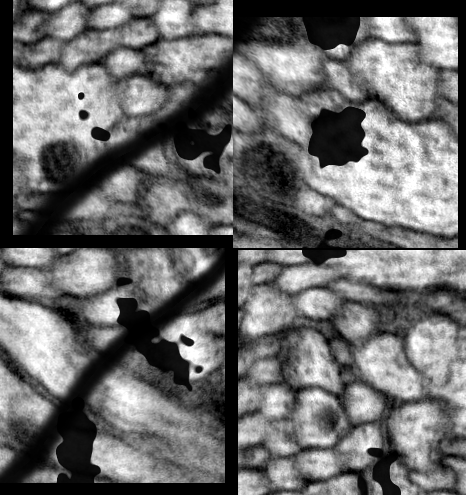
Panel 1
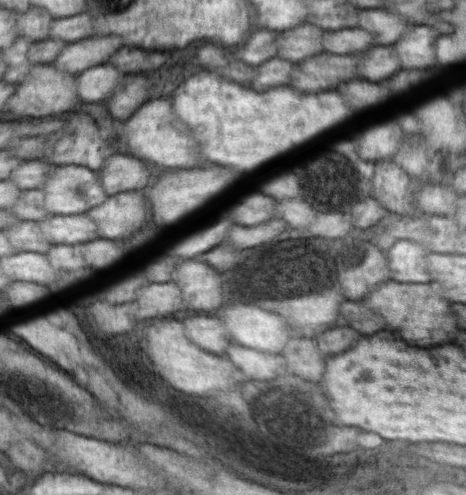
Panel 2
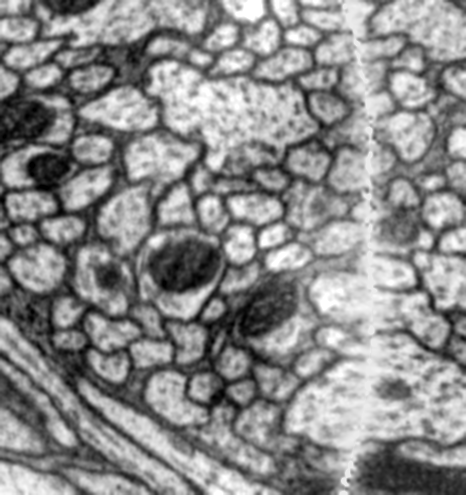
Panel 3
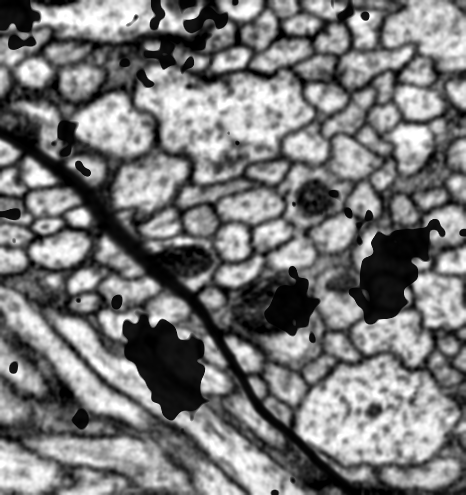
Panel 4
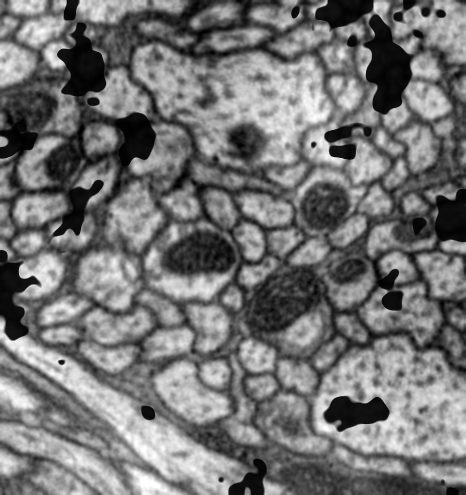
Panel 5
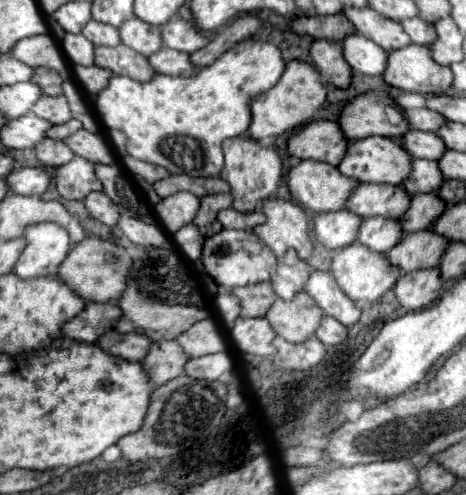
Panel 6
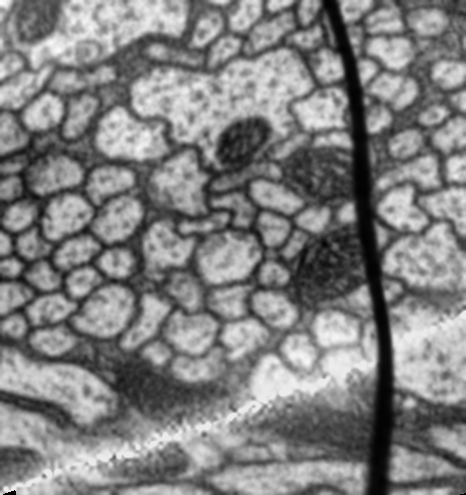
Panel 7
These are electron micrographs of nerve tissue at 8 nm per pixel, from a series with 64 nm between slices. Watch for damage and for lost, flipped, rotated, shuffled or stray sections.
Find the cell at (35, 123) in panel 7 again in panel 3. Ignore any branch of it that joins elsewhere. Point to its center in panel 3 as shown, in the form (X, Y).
(46, 77)

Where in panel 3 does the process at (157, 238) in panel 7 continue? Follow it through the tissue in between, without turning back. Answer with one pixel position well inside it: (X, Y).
(125, 218)

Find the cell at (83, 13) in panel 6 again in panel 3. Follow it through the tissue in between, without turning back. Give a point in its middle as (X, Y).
(327, 21)

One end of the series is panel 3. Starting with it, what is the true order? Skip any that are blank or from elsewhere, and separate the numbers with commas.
3, 4, 5, 1, 2, 6, 7

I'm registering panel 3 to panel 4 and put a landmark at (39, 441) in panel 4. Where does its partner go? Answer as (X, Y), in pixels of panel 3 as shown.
(45, 465)

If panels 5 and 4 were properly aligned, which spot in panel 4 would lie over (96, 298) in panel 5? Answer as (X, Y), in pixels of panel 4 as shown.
(124, 264)

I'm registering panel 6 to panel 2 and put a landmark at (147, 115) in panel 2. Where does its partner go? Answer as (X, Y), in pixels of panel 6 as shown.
(313, 79)

